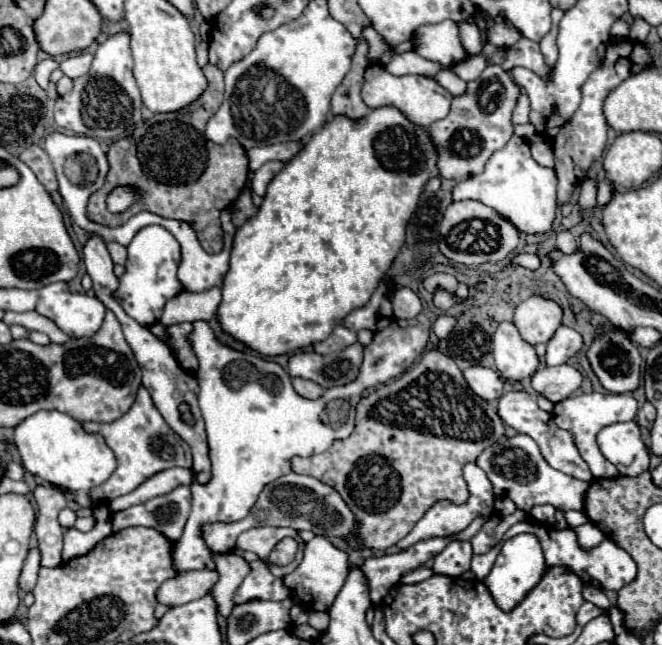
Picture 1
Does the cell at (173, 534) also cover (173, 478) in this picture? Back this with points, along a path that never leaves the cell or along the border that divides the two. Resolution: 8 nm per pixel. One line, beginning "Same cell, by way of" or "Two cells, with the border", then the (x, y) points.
Two cells, with the border (111, 513), (117, 513), (122, 509), (130, 508), (132, 505), (139, 505), (154, 497), (166, 495), (166, 493), (170, 493), (176, 487), (190, 486)

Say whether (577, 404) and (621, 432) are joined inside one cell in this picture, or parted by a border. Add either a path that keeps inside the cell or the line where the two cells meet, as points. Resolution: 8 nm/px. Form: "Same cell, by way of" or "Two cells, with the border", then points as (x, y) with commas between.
Two cells, with the border (619, 474), (616, 466), (602, 455), (596, 437), (608, 425), (635, 420)

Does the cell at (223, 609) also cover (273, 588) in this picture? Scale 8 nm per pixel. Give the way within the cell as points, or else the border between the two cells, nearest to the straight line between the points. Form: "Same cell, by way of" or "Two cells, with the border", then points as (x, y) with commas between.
Two cells, with the border (235, 604), (235, 592), (238, 590), (238, 587), (242, 584), (242, 581), (244, 581), (244, 579), (246, 578), (246, 575), (250, 573), (249, 562)

